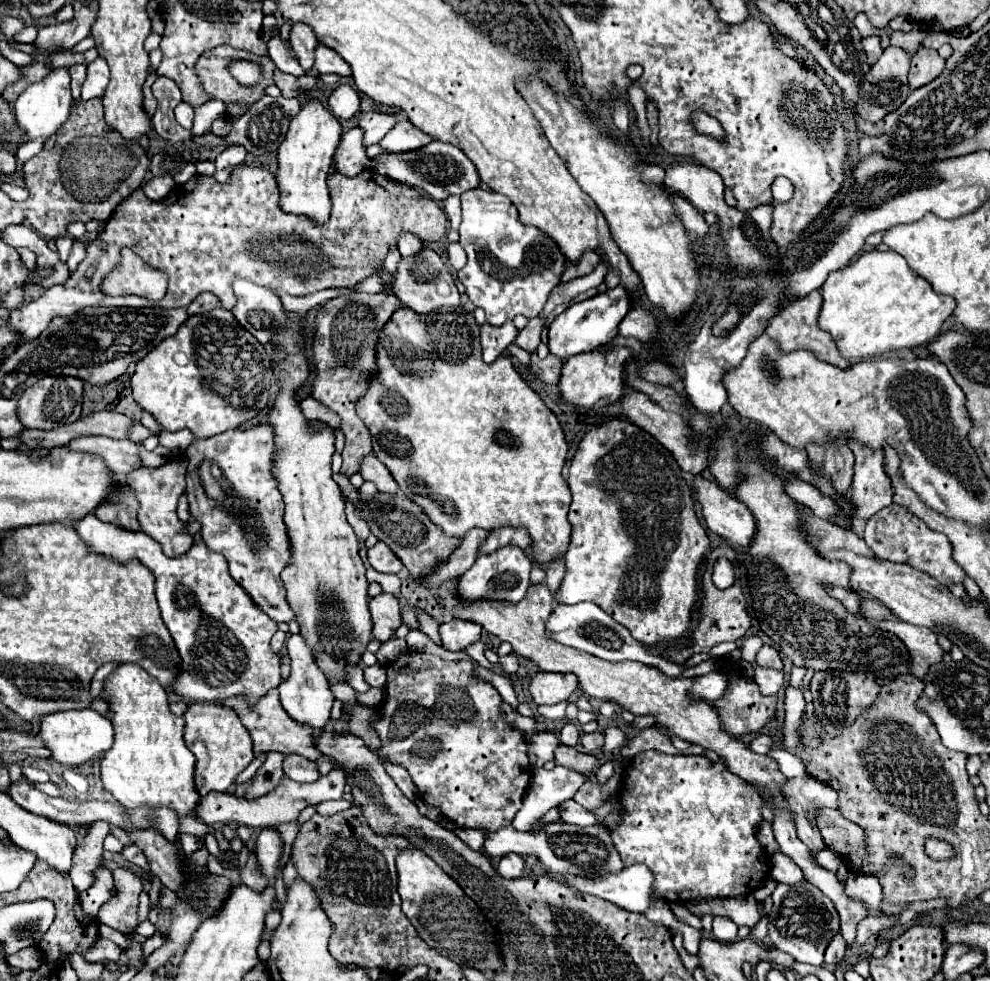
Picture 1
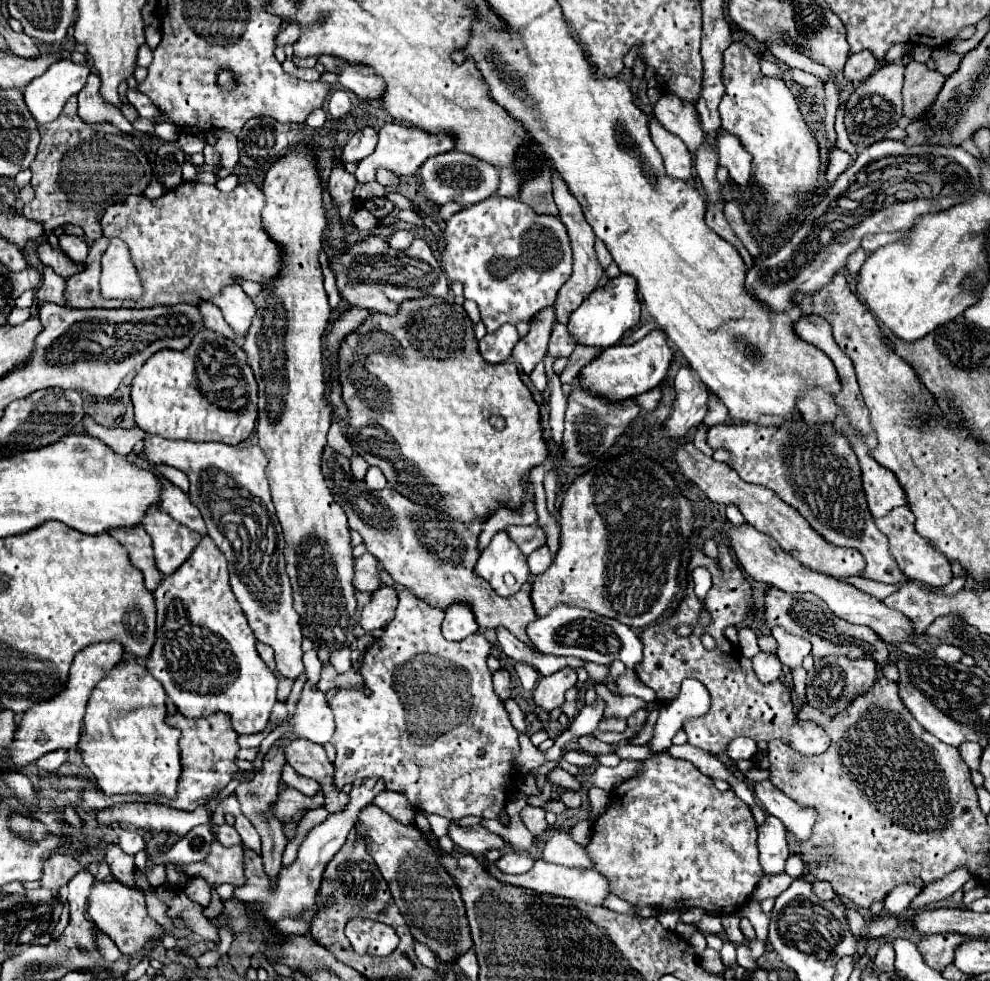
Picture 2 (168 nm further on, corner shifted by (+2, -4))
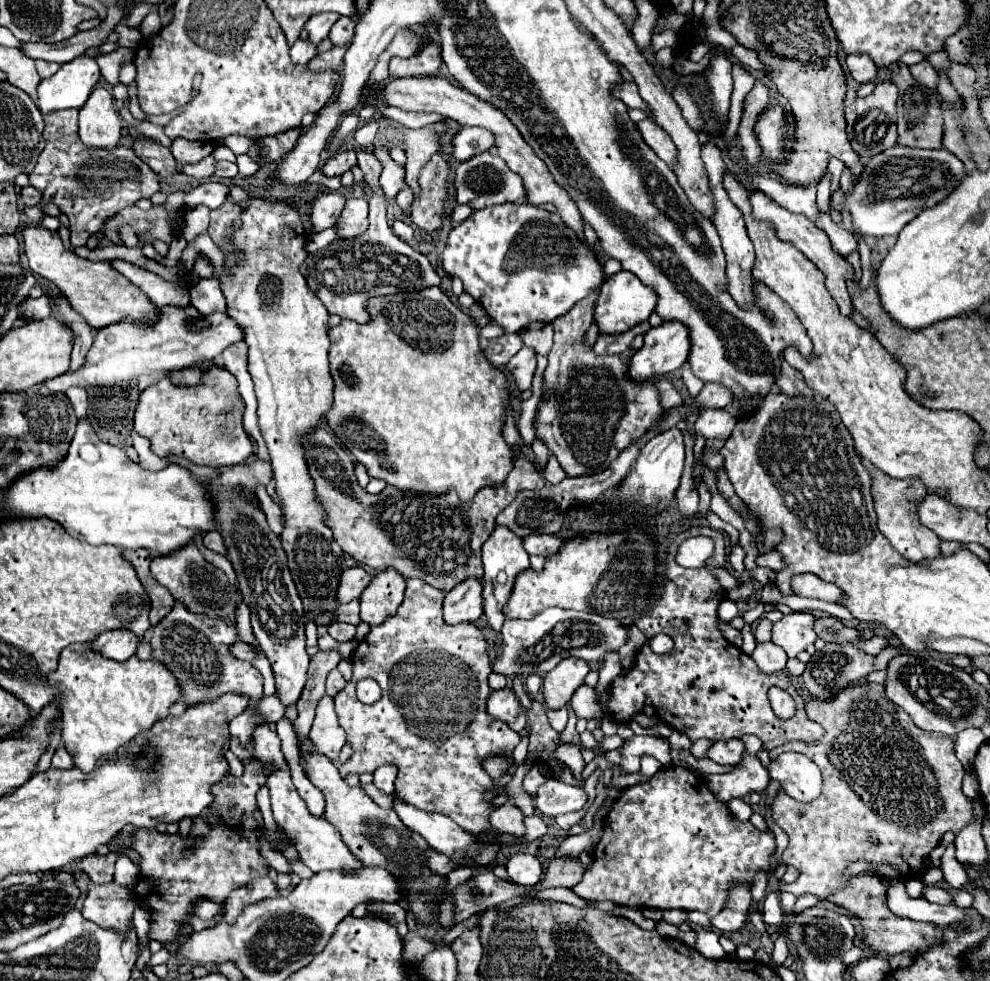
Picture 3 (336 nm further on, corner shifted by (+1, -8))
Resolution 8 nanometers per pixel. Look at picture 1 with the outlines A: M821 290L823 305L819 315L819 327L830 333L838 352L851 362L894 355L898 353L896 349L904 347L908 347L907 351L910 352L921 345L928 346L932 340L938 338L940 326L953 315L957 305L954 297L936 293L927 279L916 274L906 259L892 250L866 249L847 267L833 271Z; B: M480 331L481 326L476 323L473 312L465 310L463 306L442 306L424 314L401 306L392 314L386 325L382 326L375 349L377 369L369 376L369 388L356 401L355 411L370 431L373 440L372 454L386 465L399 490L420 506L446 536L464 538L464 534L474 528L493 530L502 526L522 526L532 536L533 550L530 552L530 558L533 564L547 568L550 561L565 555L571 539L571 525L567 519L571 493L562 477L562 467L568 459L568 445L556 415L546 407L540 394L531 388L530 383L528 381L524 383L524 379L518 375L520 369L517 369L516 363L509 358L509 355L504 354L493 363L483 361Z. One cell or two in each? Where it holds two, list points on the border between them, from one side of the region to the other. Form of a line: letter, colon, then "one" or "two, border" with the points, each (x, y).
A: one
B: one

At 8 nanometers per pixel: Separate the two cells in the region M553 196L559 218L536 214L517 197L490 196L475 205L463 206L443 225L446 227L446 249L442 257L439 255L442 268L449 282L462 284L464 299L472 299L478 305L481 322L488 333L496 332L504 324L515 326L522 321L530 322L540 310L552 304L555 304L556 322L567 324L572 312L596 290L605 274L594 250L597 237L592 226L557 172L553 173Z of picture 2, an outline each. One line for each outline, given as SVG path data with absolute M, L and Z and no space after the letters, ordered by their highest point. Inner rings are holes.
M557 172L553 173L553 196L554 202L557 205L557 212L559 212L559 219L562 220L562 223L564 223L567 229L573 251L572 276L570 276L565 285L561 287L555 301L556 322L567 324L572 312L596 290L600 279L602 279L602 276L605 274L605 270L603 270L602 265L600 265L596 250L594 250L595 239L597 239L597 237L594 234L592 226L586 221L580 203L578 203L576 197L573 197L566 183Z
M490 196L487 200L479 201L479 203L476 203L475 205L463 206L463 209L454 213L454 215L450 217L450 220L444 223L443 226L446 227L446 231L444 231L446 249L444 249L444 255L442 255L442 257L441 254L439 255L442 268L444 268L444 272L448 276L449 282L459 282L462 284L464 299L472 299L472 301L478 305L482 317L481 322L486 326L488 333L496 332L496 330L504 324L515 326L522 321L530 322L540 310L555 304L556 296L561 287L563 287L566 281L568 281L568 278L572 276L573 251L571 249L567 229L565 228L564 223L562 223L562 220L557 217L548 216L547 214L536 214L530 206L526 205L523 201L520 201L517 197Z

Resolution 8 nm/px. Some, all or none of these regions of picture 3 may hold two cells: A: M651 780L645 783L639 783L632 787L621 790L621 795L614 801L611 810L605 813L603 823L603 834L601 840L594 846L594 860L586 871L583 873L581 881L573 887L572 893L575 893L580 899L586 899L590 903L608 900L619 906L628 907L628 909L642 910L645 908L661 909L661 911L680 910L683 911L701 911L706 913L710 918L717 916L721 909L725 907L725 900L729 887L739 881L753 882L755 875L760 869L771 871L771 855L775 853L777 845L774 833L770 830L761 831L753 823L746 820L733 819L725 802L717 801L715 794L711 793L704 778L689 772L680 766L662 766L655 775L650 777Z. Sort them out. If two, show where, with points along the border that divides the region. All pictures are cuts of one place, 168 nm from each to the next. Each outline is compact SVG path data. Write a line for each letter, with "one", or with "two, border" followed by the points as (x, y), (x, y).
A: one

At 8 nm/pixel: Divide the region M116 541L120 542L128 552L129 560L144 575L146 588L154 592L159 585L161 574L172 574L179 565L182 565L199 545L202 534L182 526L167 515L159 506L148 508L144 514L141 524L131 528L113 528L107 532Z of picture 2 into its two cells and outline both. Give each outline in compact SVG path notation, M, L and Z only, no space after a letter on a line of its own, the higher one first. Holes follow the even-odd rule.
M159 506L148 508L141 521L153 544L155 563L161 574L172 574L199 545L202 534L182 526Z
M142 524L131 528L109 529L107 533L124 546L132 565L143 573L146 588L154 592L154 588L159 585L161 573L156 567L151 537Z

